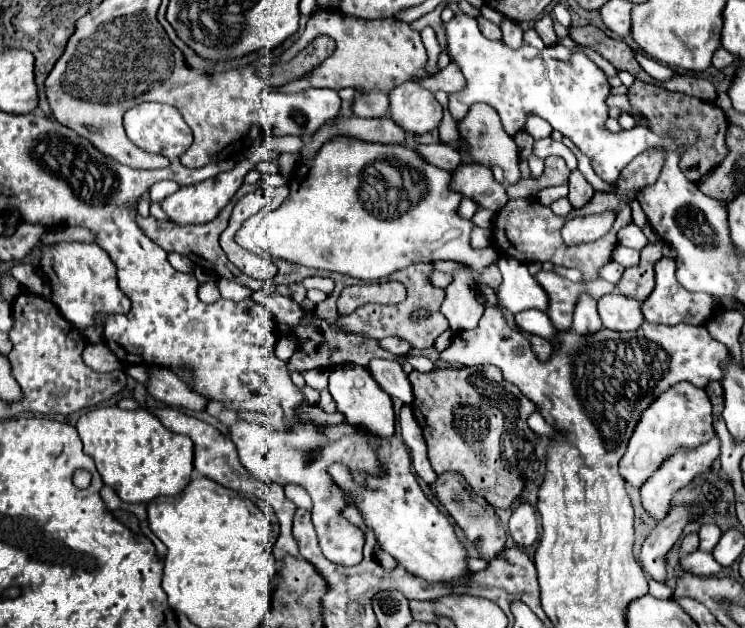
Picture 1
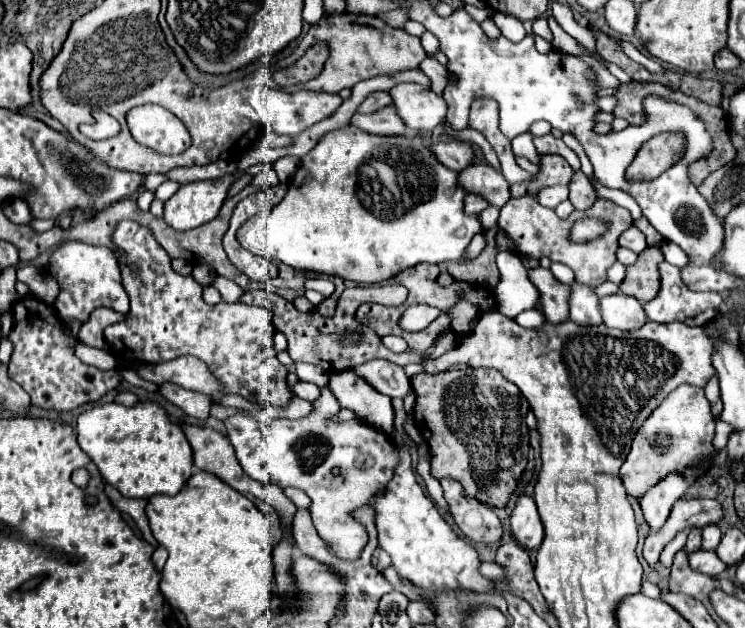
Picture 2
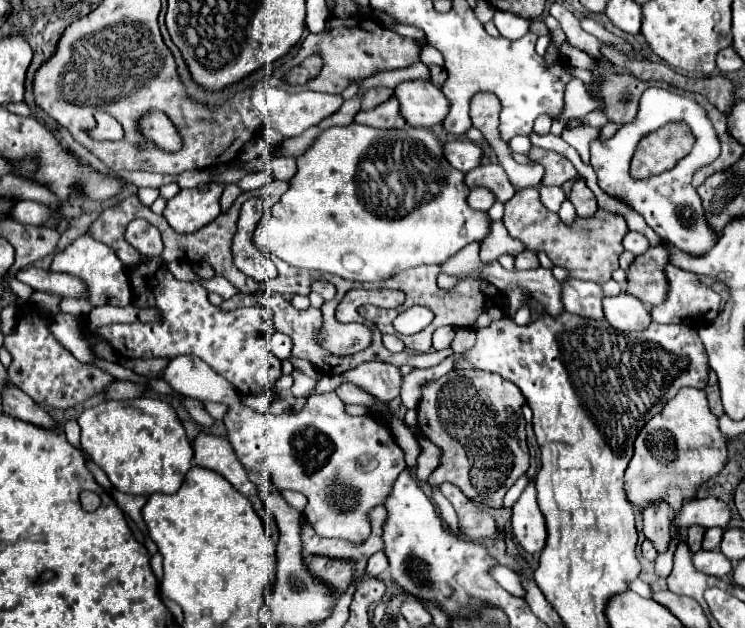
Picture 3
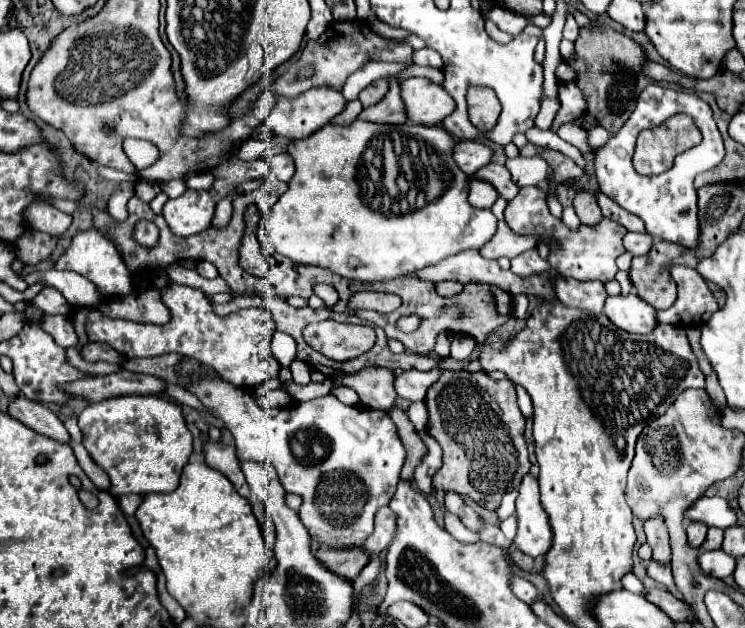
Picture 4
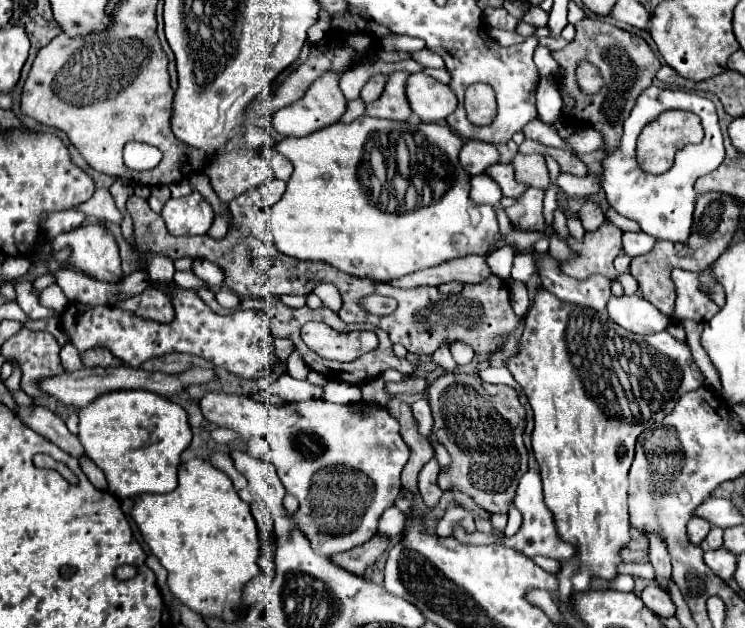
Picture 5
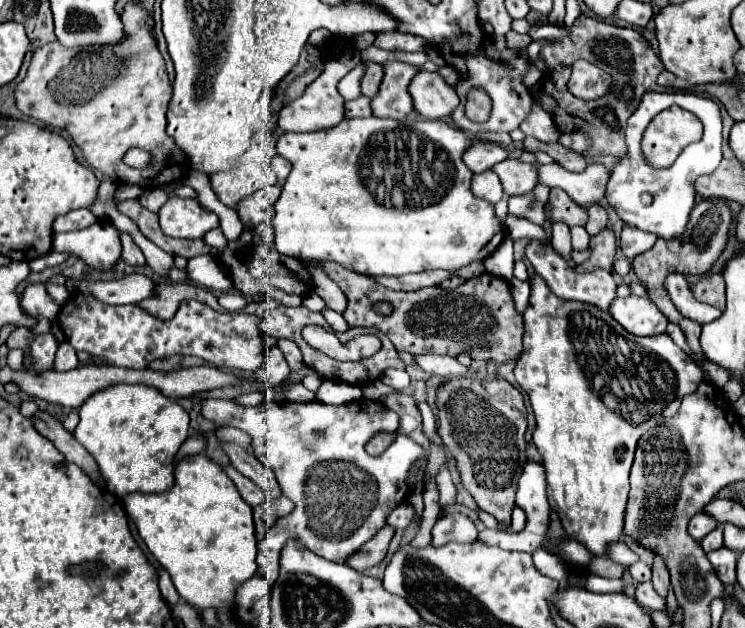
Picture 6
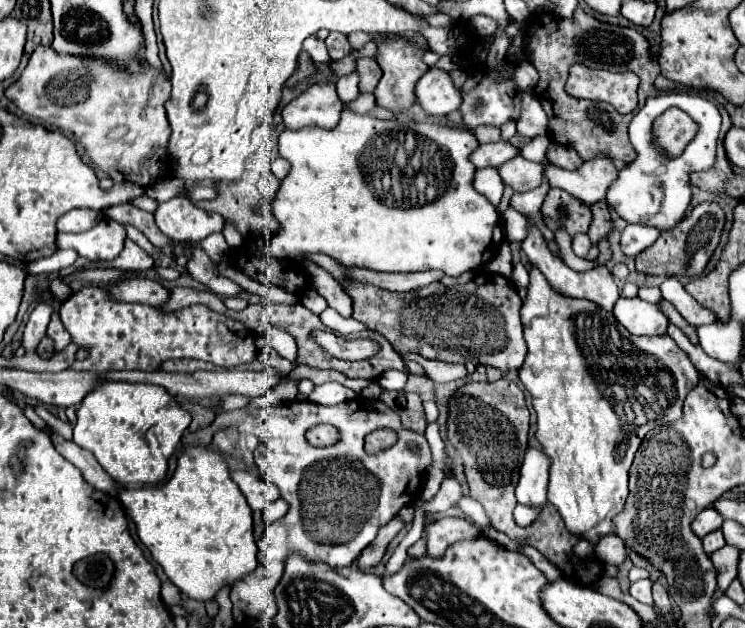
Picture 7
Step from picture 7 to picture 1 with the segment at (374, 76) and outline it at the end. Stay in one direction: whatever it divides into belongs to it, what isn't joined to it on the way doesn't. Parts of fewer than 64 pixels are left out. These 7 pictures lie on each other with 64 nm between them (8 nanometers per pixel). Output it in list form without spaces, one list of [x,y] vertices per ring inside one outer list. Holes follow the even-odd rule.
[[[360,94],[352,104],[352,114],[358,118],[384,118],[388,114],[386,94]]]

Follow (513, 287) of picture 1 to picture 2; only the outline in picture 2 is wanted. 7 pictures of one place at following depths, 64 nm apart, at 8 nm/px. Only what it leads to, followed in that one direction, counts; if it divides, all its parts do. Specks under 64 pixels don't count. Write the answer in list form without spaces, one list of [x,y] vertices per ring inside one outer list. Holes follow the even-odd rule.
[[[500,252],[496,264],[502,274],[500,284],[494,288],[496,308],[508,318],[516,318],[520,312],[536,308],[540,304],[540,292],[530,282],[528,268],[520,262],[518,254]]]

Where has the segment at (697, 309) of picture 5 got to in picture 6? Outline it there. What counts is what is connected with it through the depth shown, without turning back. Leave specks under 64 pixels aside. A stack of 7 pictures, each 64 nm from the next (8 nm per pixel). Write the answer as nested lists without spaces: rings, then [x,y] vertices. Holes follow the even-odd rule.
[[[674,272],[674,274],[670,274],[666,278],[666,290],[668,290],[674,306],[678,308],[678,312],[684,318],[690,318],[690,320],[694,320],[698,324],[708,324],[714,318],[718,318],[718,314],[722,314],[718,308],[696,300],[696,296],[690,290],[688,278],[684,274],[680,274],[680,272]]]

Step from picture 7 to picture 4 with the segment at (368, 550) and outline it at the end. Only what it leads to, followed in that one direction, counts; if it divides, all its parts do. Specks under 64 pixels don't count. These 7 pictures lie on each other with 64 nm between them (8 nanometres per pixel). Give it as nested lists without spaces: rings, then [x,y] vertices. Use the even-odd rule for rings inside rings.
[[[322,550],[314,552],[314,556],[326,570],[346,580],[354,580],[368,562],[368,554],[362,554],[360,550]]]

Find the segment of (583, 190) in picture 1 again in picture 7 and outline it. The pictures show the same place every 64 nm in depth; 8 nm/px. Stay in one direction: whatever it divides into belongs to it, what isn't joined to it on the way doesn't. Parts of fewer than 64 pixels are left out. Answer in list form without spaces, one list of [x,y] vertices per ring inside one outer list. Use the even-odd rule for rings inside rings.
[[[606,200],[596,202],[592,206],[592,224],[588,228],[588,236],[590,236],[592,244],[598,244],[598,240],[608,236],[610,230],[612,230],[612,218],[610,218],[608,204],[606,204]]]

